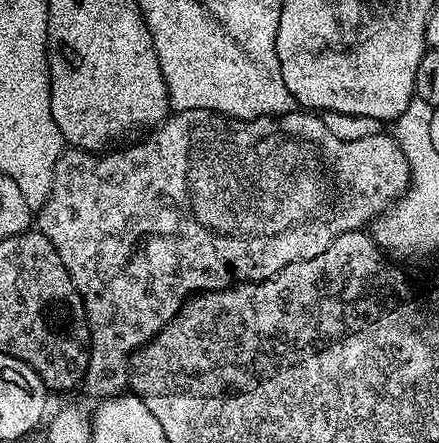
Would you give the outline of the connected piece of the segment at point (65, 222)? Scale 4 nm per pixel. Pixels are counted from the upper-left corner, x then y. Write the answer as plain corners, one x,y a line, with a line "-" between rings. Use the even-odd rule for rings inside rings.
178,111
169,114
159,127
123,149
113,149
107,153
68,149
60,156
54,169
52,192
38,209
38,230
48,238
50,245
54,245
58,257
62,257
62,265
66,265
84,302
90,346
83,386
88,387
89,393
96,395
97,400
119,395
129,386
132,356
146,346
192,296
206,291
220,291
237,283
260,283
286,269
286,265
318,257
318,253
322,253
335,239
342,237
342,233
365,230
408,190
412,182
412,171
402,149
391,134
339,139
320,120
323,118
319,114
296,114
292,113
284,118
229,119
226,115
217,115
215,111

